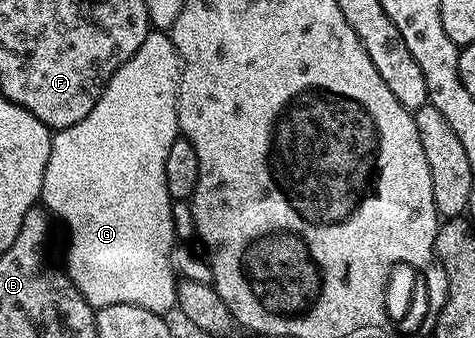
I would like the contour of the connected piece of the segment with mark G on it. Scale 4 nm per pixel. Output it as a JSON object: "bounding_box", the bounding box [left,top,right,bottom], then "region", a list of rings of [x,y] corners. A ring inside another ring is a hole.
{"bounding_box":[40,31,180,315],"region":[[[150,31],[146,39],[142,39],[142,47],[114,75],[104,84],[102,95],[98,103],[94,103],[94,111],[86,115],[86,119],[78,119],[65,129],[57,129],[52,134],[52,150],[50,159],[46,163],[46,175],[42,179],[42,191],[40,201],[43,208],[53,218],[61,217],[68,228],[68,266],[66,272],[70,280],[76,285],[76,289],[85,299],[91,303],[95,310],[102,307],[110,307],[114,303],[130,303],[138,307],[146,307],[146,311],[154,311],[161,315],[167,315],[176,308],[177,276],[172,268],[172,250],[177,248],[178,238],[174,231],[174,215],[172,214],[172,196],[166,187],[166,154],[170,152],[170,143],[174,143],[178,136],[180,124],[176,114],[176,96],[180,90],[180,56],[174,47],[171,36],[164,31]]]}

